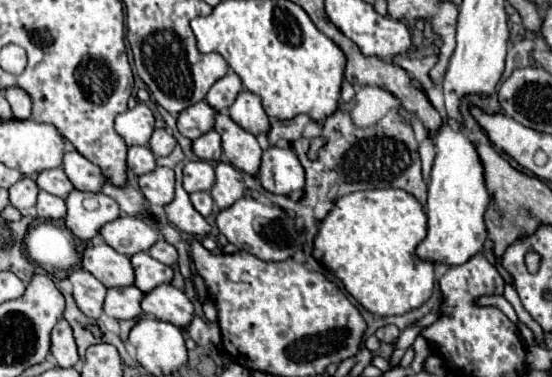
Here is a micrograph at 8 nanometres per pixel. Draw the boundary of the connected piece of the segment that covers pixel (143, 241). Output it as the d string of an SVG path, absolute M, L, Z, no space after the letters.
M121 215L119 219L105 223L99 235L109 247L127 257L139 251L147 251L159 239L159 231L153 225L129 215Z

